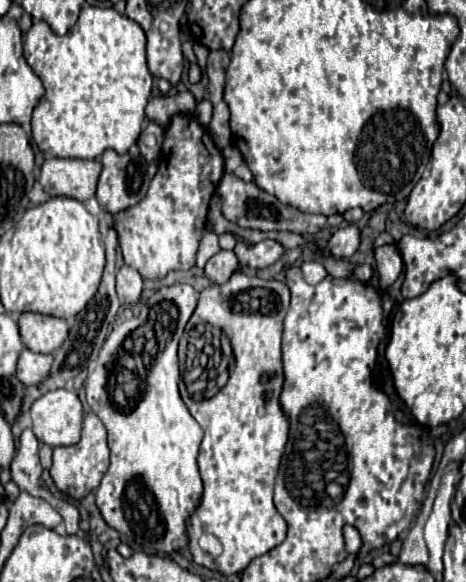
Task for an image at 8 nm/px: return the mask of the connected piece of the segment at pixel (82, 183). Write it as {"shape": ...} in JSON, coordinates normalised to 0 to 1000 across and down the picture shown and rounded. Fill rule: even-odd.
{"shape":[[[97,273],[88,284],[84,314],[105,338],[157,338],[165,345],[187,345],[204,335],[208,308],[217,297],[217,277],[182,273]]]}

